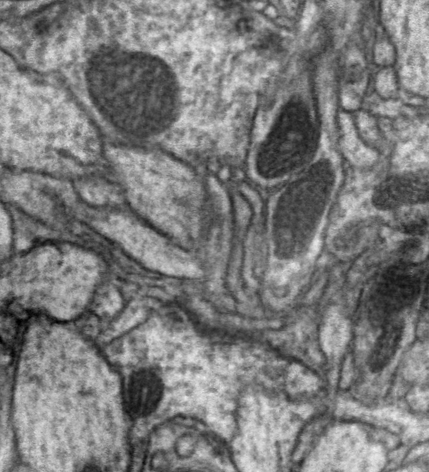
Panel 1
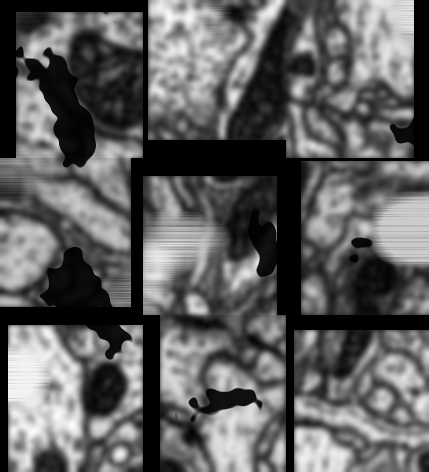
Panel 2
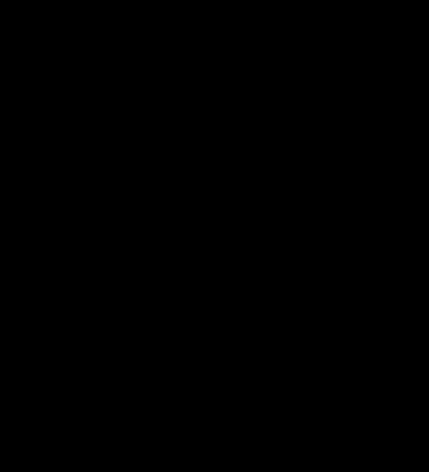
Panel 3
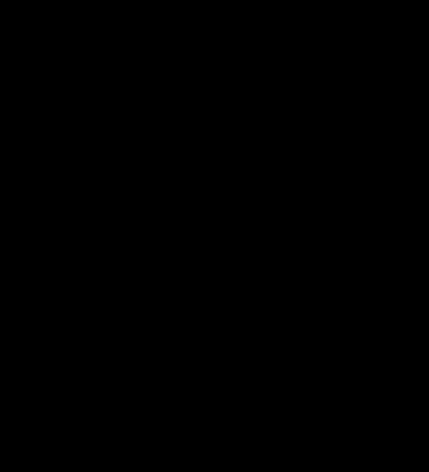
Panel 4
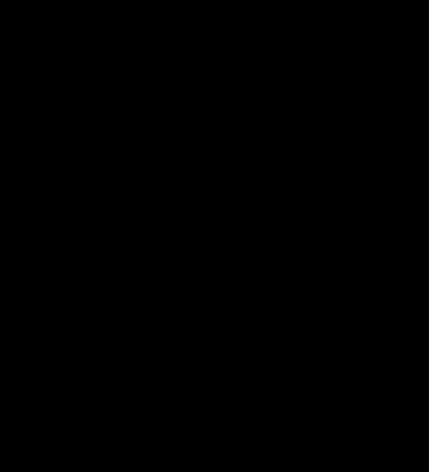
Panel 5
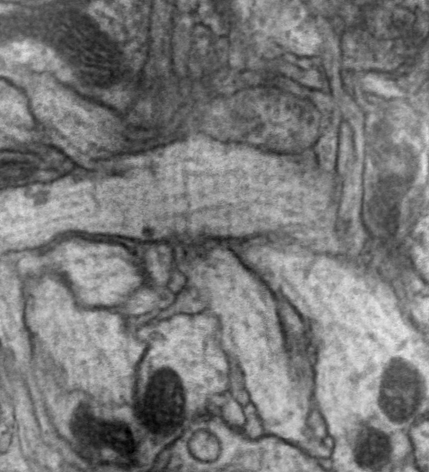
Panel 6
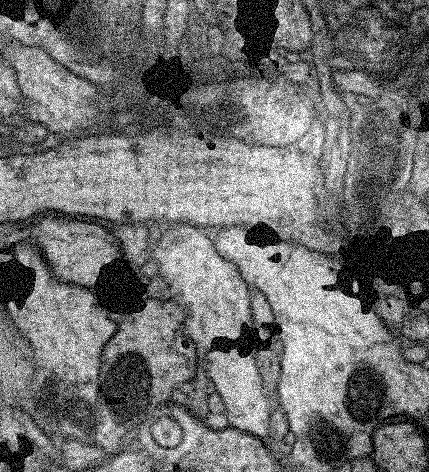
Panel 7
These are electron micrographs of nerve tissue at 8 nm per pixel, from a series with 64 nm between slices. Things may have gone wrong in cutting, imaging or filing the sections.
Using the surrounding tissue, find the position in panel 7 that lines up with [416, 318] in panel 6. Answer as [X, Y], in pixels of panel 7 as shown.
[387, 321]

